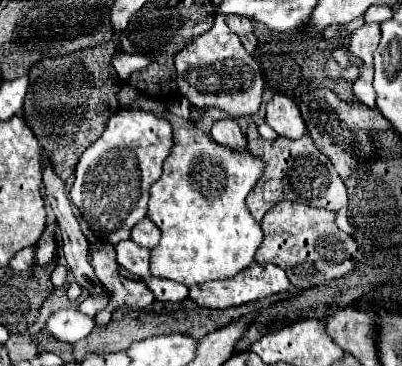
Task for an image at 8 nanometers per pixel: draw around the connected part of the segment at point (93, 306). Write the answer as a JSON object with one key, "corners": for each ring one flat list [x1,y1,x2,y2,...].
{"corners":[[105,288,105,295,102,298,87,299,87,301,83,301,77,309,79,311,89,311,91,315,95,315,99,309,103,309,105,305,107,305,107,299,110,299,111,293,109,290]]}

